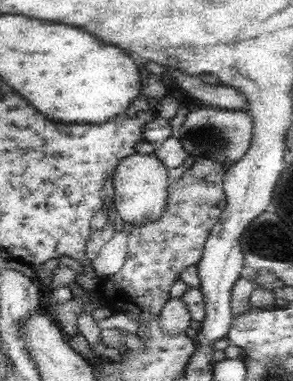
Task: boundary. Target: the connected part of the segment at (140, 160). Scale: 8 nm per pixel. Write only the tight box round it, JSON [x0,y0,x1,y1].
[111,152,170,224]

